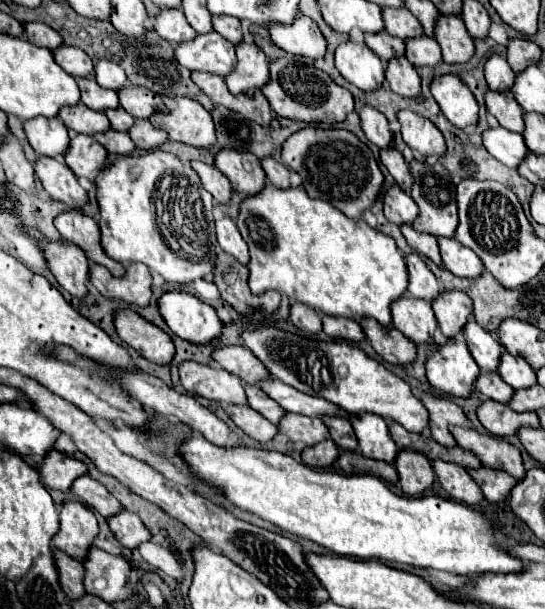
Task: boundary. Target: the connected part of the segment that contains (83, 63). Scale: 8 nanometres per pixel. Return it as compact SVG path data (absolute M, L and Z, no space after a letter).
M61 45L59 49L53 51L55 55L55 61L73 77L91 77L93 73L93 67L95 63L91 61L91 57L77 49L77 47L67 47L67 45Z

